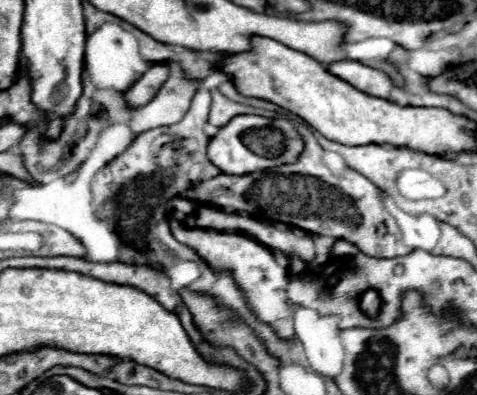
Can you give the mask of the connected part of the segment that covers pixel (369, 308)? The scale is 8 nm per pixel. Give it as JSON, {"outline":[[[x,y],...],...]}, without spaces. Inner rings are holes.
{"outline":[[[366,291],[362,297],[360,297],[360,307],[368,313],[368,315],[376,315],[378,313],[378,307],[380,307],[380,297],[376,291]]]}

